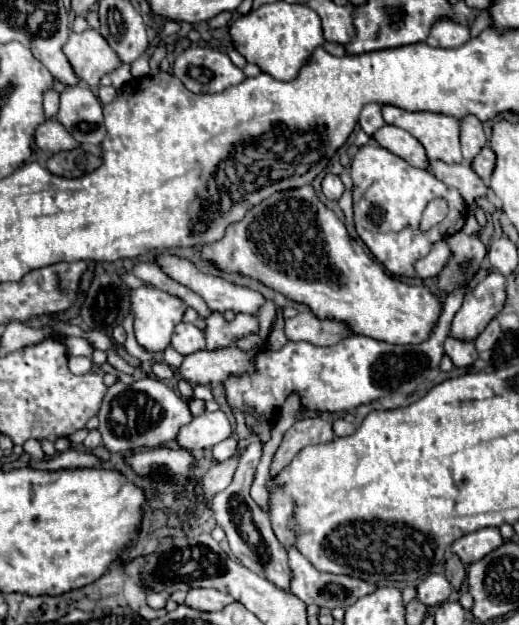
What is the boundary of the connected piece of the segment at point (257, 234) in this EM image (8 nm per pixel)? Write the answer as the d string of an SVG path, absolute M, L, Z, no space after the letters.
M313 185L275 193L263 203L255 205L243 217L243 221L227 229L225 237L219 243L205 245L203 257L213 261L223 271L253 277L263 285L283 293L291 301L309 305L309 309L321 319L343 319L349 323L353 333L393 345L423 343L423 339L429 337L437 317L441 315L441 303L427 287L407 285L389 277L383 267L375 259L371 259L353 237L349 237L345 225L337 219L337 215L321 203Z

